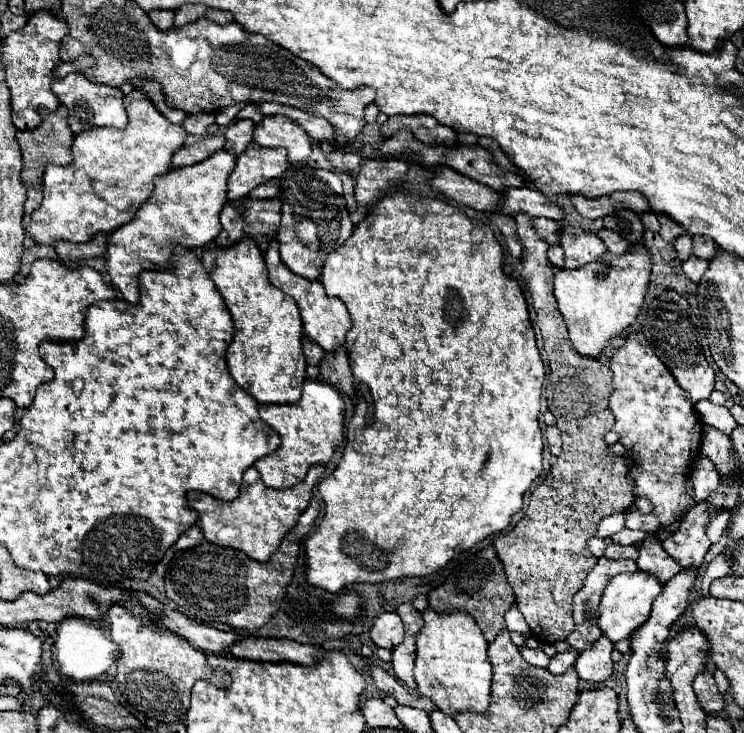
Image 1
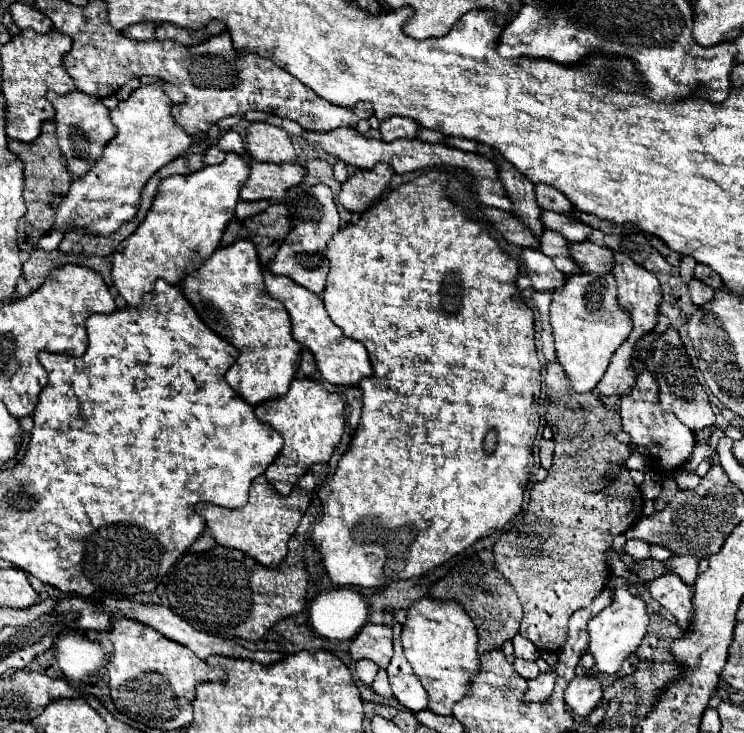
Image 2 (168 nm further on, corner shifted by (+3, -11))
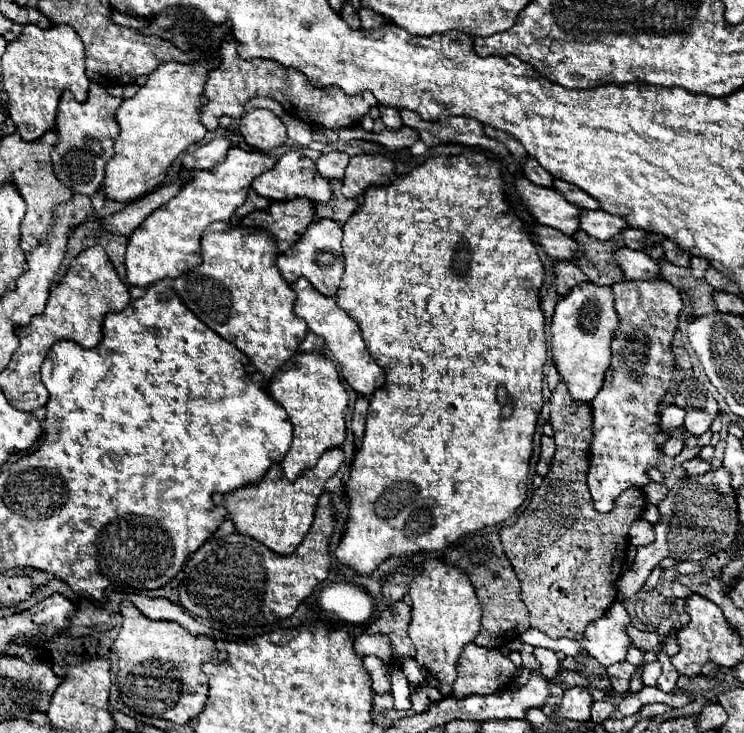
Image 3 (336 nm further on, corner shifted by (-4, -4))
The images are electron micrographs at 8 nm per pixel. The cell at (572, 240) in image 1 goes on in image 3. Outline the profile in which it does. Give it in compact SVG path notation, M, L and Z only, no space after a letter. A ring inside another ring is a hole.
M617 248L613 252L613 258L627 280L649 280L651 276L661 274L657 262L643 252L635 252L631 248Z

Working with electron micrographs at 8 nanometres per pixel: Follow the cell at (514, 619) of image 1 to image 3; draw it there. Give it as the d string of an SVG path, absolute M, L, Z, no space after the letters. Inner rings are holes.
M535 648L535 658L541 662L541 674L543 676L547 676L547 680L551 680L551 678L555 678L555 674L557 674L557 668L559 668L559 658L555 656L555 652L551 652L551 650L547 650L547 648Z

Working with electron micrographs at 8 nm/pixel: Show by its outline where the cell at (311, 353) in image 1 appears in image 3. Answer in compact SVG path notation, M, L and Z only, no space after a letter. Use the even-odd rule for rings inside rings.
M309 332L301 344L301 352L323 352L323 350L325 350L323 340L319 336L315 336L313 332Z

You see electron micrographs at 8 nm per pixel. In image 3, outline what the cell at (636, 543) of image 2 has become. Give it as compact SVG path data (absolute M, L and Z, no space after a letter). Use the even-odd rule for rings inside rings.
M637 520L629 530L629 544L633 546L649 546L655 540L655 532L647 520Z

